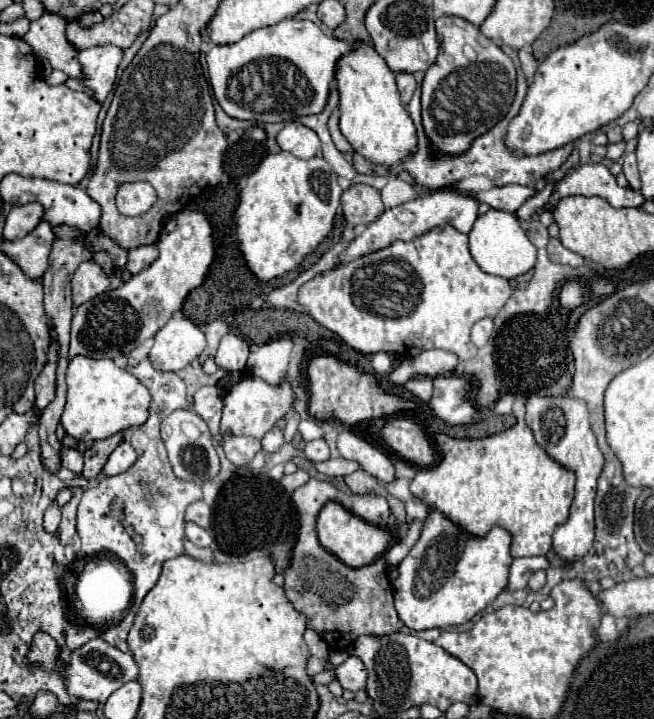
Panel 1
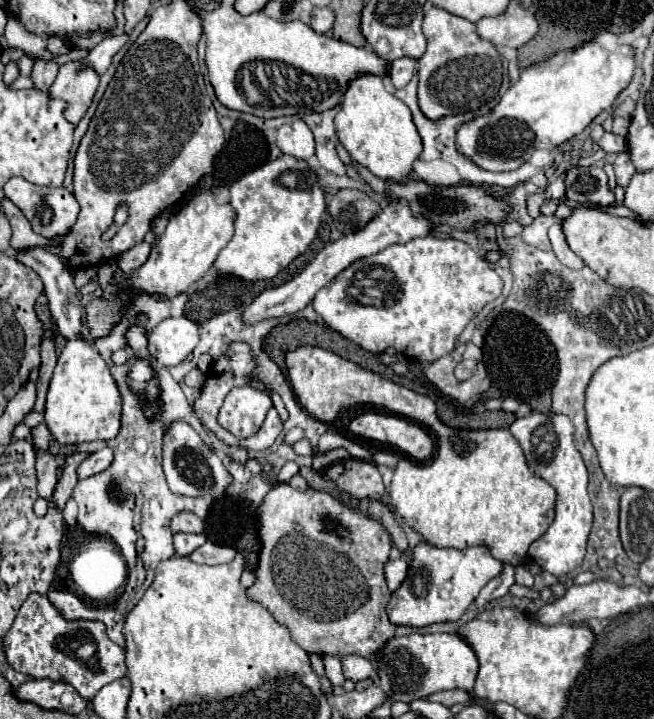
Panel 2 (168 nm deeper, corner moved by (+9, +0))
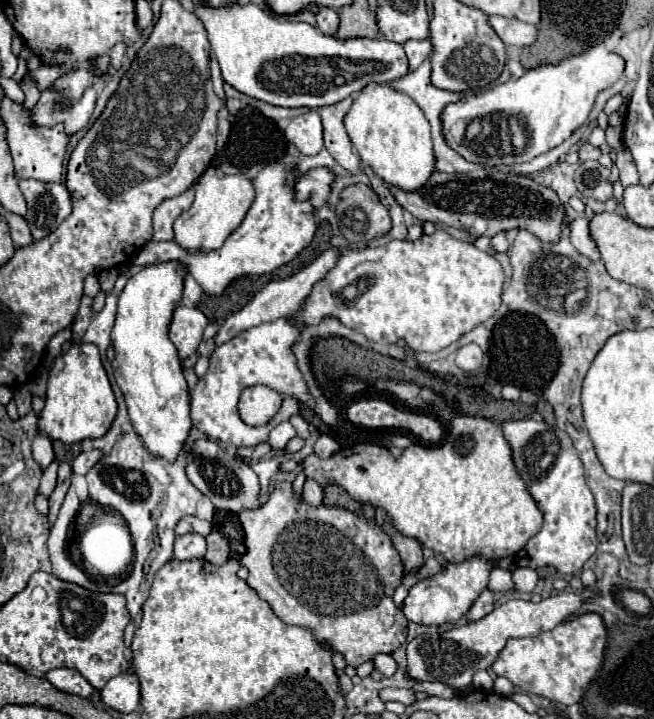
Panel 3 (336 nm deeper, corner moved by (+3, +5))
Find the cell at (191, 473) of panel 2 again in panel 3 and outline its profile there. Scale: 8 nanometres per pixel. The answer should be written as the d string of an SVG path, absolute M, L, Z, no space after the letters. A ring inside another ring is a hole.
M208 438L198 440L196 446L188 452L186 474L188 474L190 482L202 494L206 494L218 510L228 510L228 512L238 514L242 510L258 510L260 508L260 502L258 502L260 482L258 482L256 472L248 464L238 462L234 456L226 454L216 442L212 442Z

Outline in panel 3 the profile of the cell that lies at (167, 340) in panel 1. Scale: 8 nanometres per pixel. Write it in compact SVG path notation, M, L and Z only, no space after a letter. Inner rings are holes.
M178 306L174 310L174 318L170 324L170 340L178 348L178 354L182 360L192 356L198 350L206 324L208 324L208 318L198 308Z

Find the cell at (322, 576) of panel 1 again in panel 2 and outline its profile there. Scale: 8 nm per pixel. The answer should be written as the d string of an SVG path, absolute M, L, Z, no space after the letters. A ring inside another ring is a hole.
M278 483L278 485L274 485L272 489L270 489L270 493L264 497L264 501L262 501L262 505L258 507L258 527L260 527L260 541L262 541L262 551L260 551L260 565L258 565L258 569L256 569L256 577L258 577L258 581L256 581L256 585L252 585L250 589L248 589L248 595L254 599L254 601L258 601L258 603L262 603L274 617L276 617L276 621L278 623L282 623L282 625L286 625L288 629L290 629L290 635L292 635L292 639L304 649L304 651L308 651L308 653L318 653L318 655L336 655L338 659L344 659L346 655L360 655L360 657L366 657L366 659L374 659L376 657L376 653L384 647L384 643L388 641L388 639L392 639L394 637L394 631L396 631L396 625L394 623L390 623L388 621L388 615L386 615L386 603L390 601L390 591L388 591L388 587L386 587L386 579L384 579L384 571L382 571L382 567L384 567L384 563L386 563L386 559L388 559L388 555L390 555L390 535L388 535L388 531L382 527L382 523L378 523L374 517L370 517L370 515L364 515L364 513L358 513L356 509L350 509L350 507L346 507L346 505L342 505L340 501L336 501L330 493L326 493L326 491L316 491L316 489L312 489L312 487L308 487L306 491L298 491L298 489L294 489L294 487L290 487L288 483ZM328 525L334 525L334 527L338 527L338 547L322 547L322 527L328 527Z

